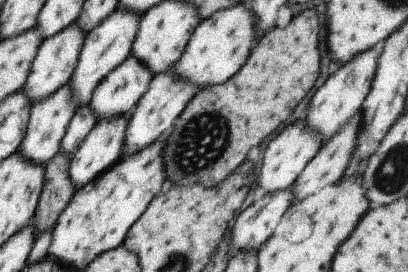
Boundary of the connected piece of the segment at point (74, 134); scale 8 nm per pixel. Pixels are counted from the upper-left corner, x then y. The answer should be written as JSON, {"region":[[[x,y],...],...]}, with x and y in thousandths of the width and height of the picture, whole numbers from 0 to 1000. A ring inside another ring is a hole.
{"region":[[[216,382],[189,390],[147,522],[145,555],[162,570],[184,559],[199,518],[218,493],[223,471],[233,463],[238,441],[235,419]]]}

